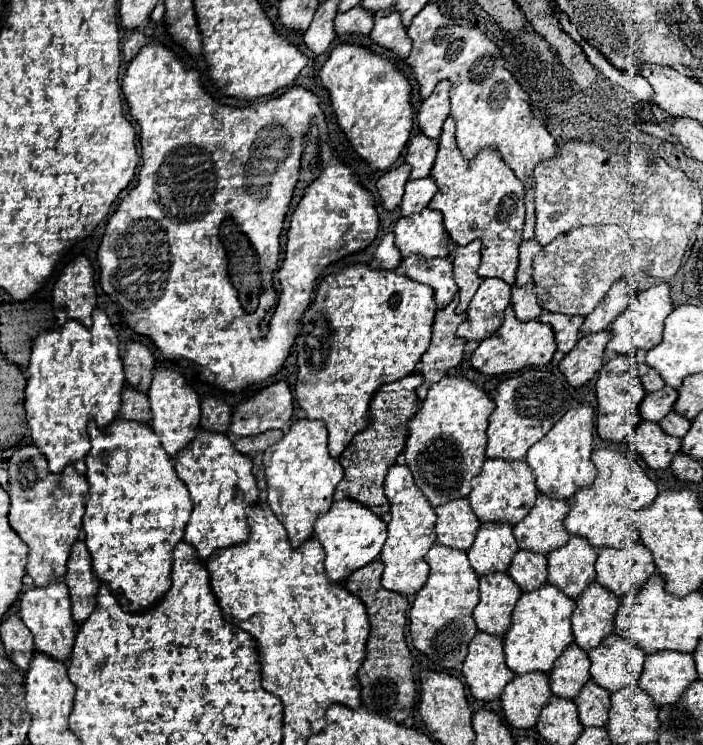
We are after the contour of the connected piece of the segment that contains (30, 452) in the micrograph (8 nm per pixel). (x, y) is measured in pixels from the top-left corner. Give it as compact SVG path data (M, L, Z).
M34 444L16 446L12 458L8 460L10 472L10 526L28 544L28 564L26 572L32 576L34 584L42 586L66 572L66 560L72 544L80 538L82 516L88 500L88 482L78 470L68 464L64 472L50 474L48 460L40 454Z

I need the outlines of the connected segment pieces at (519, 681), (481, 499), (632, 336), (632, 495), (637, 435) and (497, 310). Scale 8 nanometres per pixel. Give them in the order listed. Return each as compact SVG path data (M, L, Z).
M528 672L524 676L514 676L512 682L506 684L500 700L514 728L532 728L550 696L548 676L544 672Z
M488 458L484 462L480 476L472 478L472 492L468 494L468 500L474 514L480 518L480 522L504 520L508 524L516 524L520 518L528 514L536 496L538 496L538 490L534 484L534 474L532 474L532 468L526 464L526 460Z
M660 284L660 286L654 286L654 288L648 288L644 292L640 292L632 304L620 314L616 316L616 320L612 322L612 340L608 342L608 350L614 350L618 354L630 354L634 356L638 350L650 350L654 348L660 340L662 340L662 332L664 332L664 320L666 316L672 312L674 304L672 304L672 298L670 298L670 290L672 286L670 284Z
M614 446L596 448L592 452L592 462L598 470L596 478L588 488L580 488L574 494L574 498L570 500L572 510L566 516L564 526L570 534L584 536L594 548L602 548L602 546L624 548L640 540L636 526L630 520L630 514L650 506L658 494L658 488L636 462L632 462L622 450Z
M642 420L632 432L632 444L650 468L664 470L670 466L672 458L680 452L682 440L664 434L658 424Z
M484 278L478 292L470 300L468 322L458 326L458 336L466 340L484 340L494 334L504 320L504 310L510 304L510 286L504 280Z

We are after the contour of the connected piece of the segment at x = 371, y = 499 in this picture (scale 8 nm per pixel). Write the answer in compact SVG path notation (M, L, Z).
M412 372L408 378L400 378L398 382L390 382L380 386L380 390L374 394L370 402L368 412L368 426L358 432L352 442L346 446L346 450L340 454L338 462L344 468L344 478L336 486L334 500L340 498L352 498L368 506L374 514L384 516L388 512L388 498L384 496L384 476L388 468L396 462L396 456L404 450L404 442L408 436L406 422L416 414L418 410L418 396L416 388L422 384L422 374Z

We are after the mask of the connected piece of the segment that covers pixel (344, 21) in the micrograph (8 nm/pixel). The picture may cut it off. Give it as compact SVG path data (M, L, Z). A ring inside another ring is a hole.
M362 4L350 8L348 12L340 12L334 18L336 34L370 34L374 24L374 14L368 12Z

